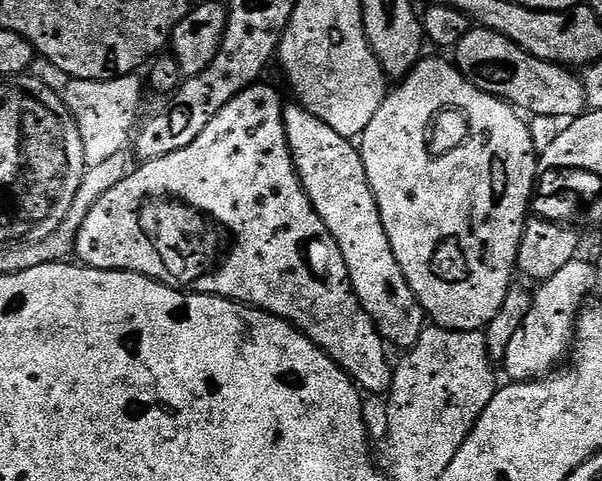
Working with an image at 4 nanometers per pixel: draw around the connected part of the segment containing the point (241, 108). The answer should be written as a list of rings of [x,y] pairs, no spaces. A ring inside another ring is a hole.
[[[259,81],[248,90],[242,91],[232,101],[228,101],[228,105],[224,105],[224,109],[220,109],[220,113],[216,113],[216,117],[208,121],[208,129],[204,129],[204,133],[200,133],[200,137],[192,141],[192,145],[176,153],[168,153],[168,157],[145,160],[138,165],[142,167],[135,166],[125,179],[121,179],[115,187],[105,191],[84,219],[84,225],[80,225],[74,242],[74,255],[87,267],[95,267],[101,271],[131,271],[154,279],[157,283],[177,287],[180,291],[233,299],[236,303],[245,303],[247,307],[257,307],[260,311],[287,319],[295,329],[307,335],[317,347],[321,347],[336,366],[343,367],[367,396],[385,396],[393,385],[395,370],[392,361],[390,363],[389,357],[386,356],[388,344],[368,317],[368,313],[358,303],[348,277],[348,265],[344,265],[344,253],[340,253],[340,245],[336,245],[332,233],[328,233],[328,225],[324,225],[324,221],[320,221],[320,217],[314,212],[312,201],[296,173],[282,112],[284,100],[278,96],[274,88],[265,87],[264,84],[265,82]]]

